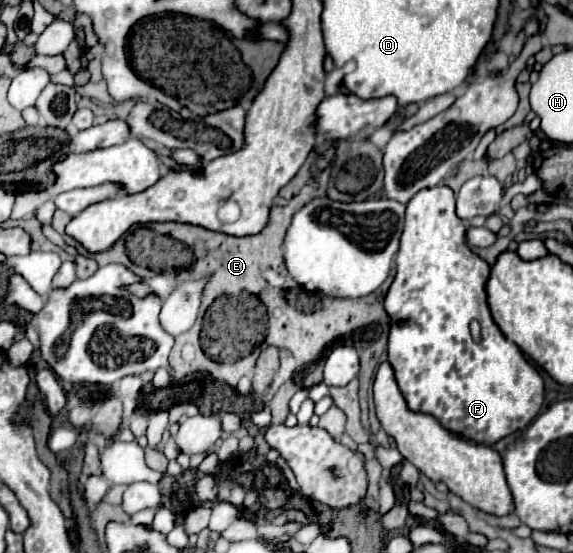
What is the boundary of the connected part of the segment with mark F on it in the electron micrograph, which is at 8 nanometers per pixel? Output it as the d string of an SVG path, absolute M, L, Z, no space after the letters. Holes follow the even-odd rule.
M435 185L435 187L429 187L429 189L421 189L409 203L407 203L407 215L405 215L405 229L403 229L403 235L401 235L401 247L397 251L397 275L395 275L395 281L385 297L385 311L389 313L391 317L391 331L389 331L389 363L393 365L395 369L395 379L399 383L399 389L401 393L405 395L407 403L409 403L409 409L411 411L417 411L417 413L427 413L427 415L433 415L437 421L441 421L443 427L451 429L453 433L459 433L471 441L477 441L477 443L483 443L483 445L495 445L497 441L501 441L503 437L515 433L515 431L523 431L539 413L539 409L542 408L545 397L545 386L541 375L537 373L537 369L533 365L529 365L521 353L521 349L517 345L513 345L503 333L501 329L497 327L497 323L493 321L491 317L491 311L489 311L489 303L487 303L487 289L485 289L485 283L491 275L491 267L479 259L475 253L471 253L471 249L467 247L465 243L465 223L455 215L455 193L451 187L447 185ZM477 319L481 323L481 335L483 339L481 341L473 341L471 337L471 331L469 331L469 323Z

